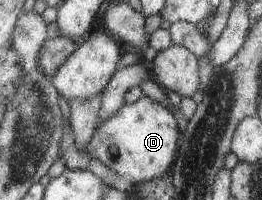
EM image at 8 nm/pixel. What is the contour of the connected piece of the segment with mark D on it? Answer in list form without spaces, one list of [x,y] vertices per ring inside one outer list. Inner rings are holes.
[[[143,95],[130,104],[119,106],[108,118],[96,125],[84,152],[90,159],[101,161],[131,184],[159,177],[174,163],[173,153],[178,149],[177,121],[159,102]]]

